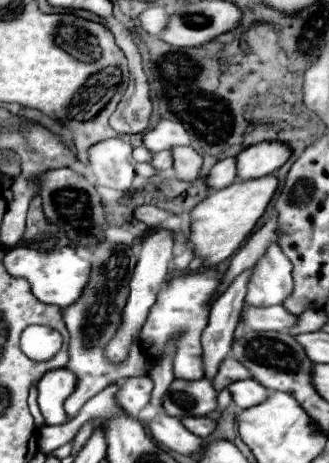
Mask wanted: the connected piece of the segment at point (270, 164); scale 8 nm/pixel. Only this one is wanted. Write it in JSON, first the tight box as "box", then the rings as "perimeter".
{"box":[238,142,292,180],"perimeter":[[[262,142],[240,152],[238,158],[238,178],[250,180],[276,172],[290,158],[292,148],[286,142]]]}

